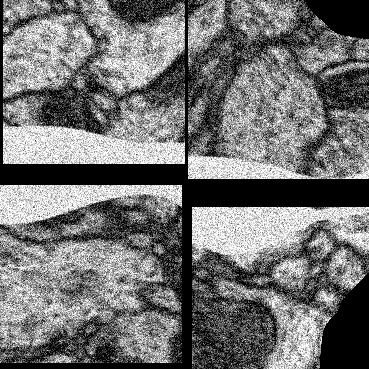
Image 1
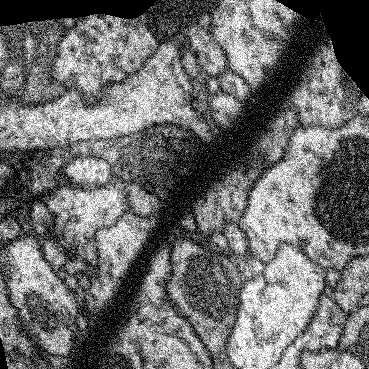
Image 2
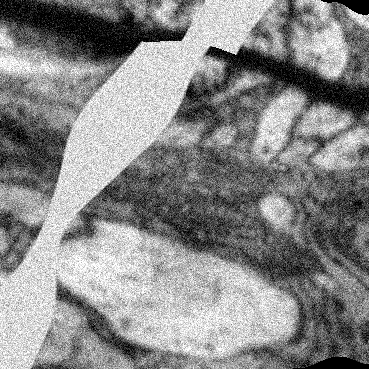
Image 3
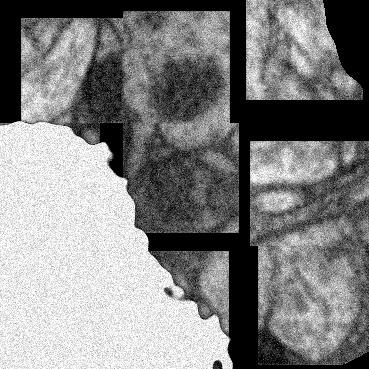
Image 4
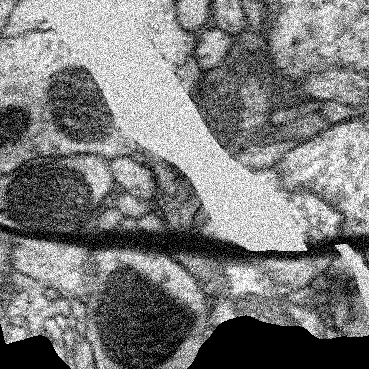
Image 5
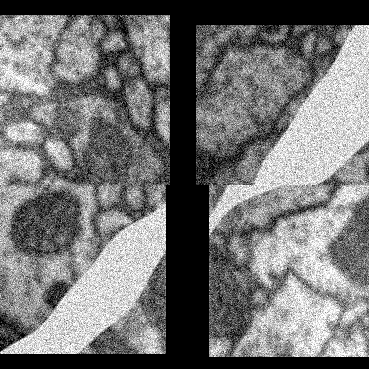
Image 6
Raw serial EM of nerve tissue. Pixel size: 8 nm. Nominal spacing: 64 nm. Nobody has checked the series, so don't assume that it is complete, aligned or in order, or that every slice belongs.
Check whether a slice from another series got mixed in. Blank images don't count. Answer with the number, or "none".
3

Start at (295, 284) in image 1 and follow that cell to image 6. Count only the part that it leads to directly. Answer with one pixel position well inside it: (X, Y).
(138, 98)

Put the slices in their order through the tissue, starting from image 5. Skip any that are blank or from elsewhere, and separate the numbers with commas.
5, 6, 4, 2, 1

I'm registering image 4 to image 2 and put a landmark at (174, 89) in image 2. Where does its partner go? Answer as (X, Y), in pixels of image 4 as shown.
(215, 284)

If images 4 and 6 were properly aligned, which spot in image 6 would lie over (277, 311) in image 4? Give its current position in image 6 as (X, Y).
(51, 33)

